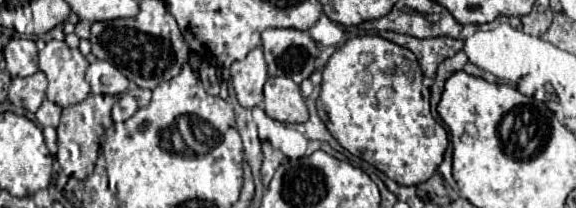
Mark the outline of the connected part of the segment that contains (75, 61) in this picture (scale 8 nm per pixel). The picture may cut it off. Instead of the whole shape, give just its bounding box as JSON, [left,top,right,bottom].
[38,41,90,107]

